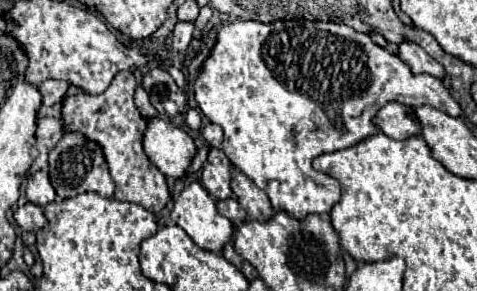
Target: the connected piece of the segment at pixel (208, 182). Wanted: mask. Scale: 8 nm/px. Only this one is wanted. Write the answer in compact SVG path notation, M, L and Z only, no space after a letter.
M211 149L209 159L203 167L203 175L201 175L203 187L209 191L211 197L227 199L231 197L231 187L229 187L231 173L233 173L233 165L225 157L225 153L219 149Z

